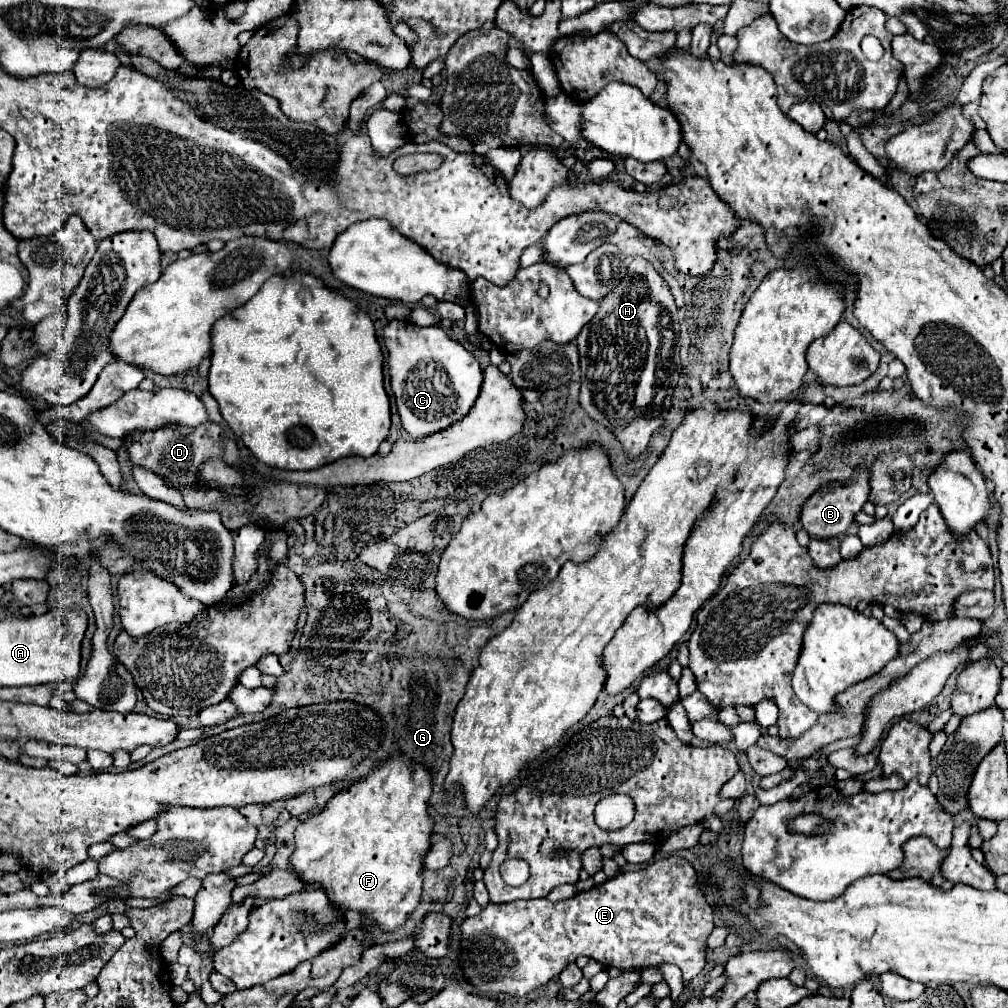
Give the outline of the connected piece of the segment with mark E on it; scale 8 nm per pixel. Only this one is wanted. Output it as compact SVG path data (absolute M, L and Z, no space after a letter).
M669 856L669 858L661 858L661 860L655 860L653 864L647 864L639 870L625 870L621 874L617 874L615 878L599 884L599 886L593 886L591 890L587 892L579 892L575 894L573 898L569 900L561 900L561 902L549 902L549 900L517 900L513 904L495 904L495 902L489 902L479 916L473 916L473 918L467 918L463 924L461 924L461 956L459 956L459 962L461 962L461 972L463 972L463 980L469 982L473 986L473 992L475 994L481 994L481 996L489 996L489 994L503 994L503 996L511 996L511 998L523 998L527 996L529 992L537 990L539 986L547 984L553 976L561 974L561 970L575 962L579 956L587 956L591 960L597 960L599 964L603 964L605 968L609 966L615 966L619 970L629 970L629 968L649 968L649 966L661 966L661 964L675 964L681 968L681 974L683 974L683 984L685 988L689 986L689 982L705 968L705 952L707 952L707 938L713 930L713 910L711 906L707 904L703 892L699 890L699 884L697 884L697 872L695 868L681 856Z

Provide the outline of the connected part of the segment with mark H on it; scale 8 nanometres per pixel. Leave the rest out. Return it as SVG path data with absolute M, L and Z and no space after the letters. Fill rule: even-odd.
M635 258L621 284L613 288L599 302L599 312L591 318L589 324L577 336L577 348L581 356L581 392L579 404L581 408L597 422L609 424L615 438L621 442L625 454L639 456L647 444L651 434L663 424L667 408L667 400L671 402L673 390L681 376L681 360L679 360L679 314L675 300L667 282L655 272L651 262L643 258ZM667 312L667 328L661 326L661 318Z

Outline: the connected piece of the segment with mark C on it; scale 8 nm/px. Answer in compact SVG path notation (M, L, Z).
M391 320L383 328L383 342L389 352L387 362L397 412L401 416L403 428L413 438L439 432L469 412L473 400L477 400L483 372L475 356L459 342L451 340L443 328L421 328L413 322Z

